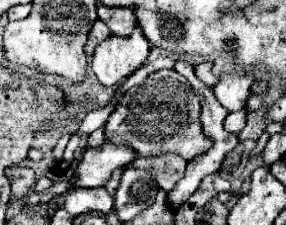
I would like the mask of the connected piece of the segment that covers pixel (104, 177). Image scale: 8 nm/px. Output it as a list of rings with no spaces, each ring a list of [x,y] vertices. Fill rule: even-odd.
[[[106,141],[102,147],[92,147],[84,153],[82,163],[76,167],[78,187],[104,187],[110,179],[110,173],[118,167],[126,167],[138,155],[132,147],[116,145]]]

